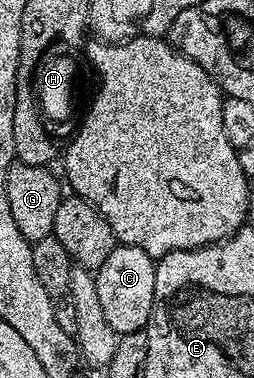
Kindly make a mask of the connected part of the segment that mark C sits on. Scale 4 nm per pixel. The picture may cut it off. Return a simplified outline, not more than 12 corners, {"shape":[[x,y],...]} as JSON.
{"shape":[[117,245],[94,272],[117,336],[147,328],[153,256]]}

